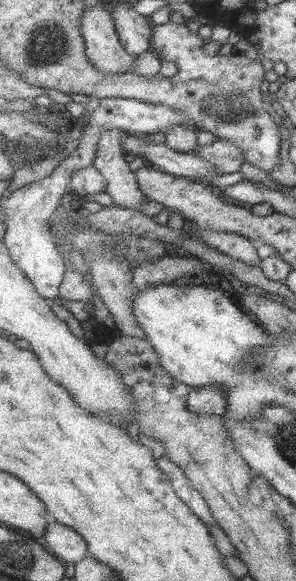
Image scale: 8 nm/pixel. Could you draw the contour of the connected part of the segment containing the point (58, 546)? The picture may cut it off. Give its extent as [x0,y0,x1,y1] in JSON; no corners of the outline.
[44,520,90,565]

